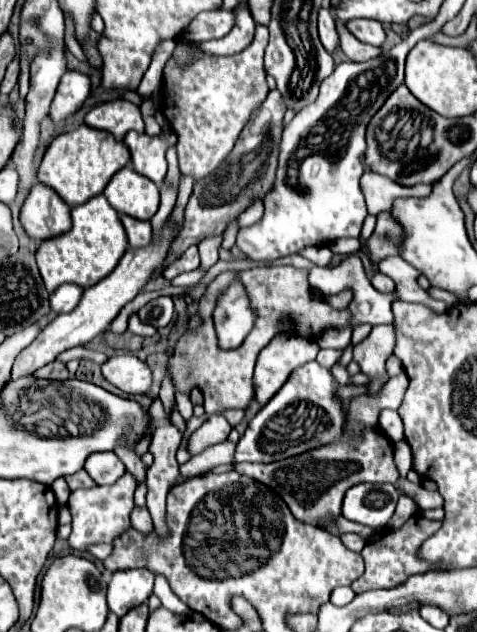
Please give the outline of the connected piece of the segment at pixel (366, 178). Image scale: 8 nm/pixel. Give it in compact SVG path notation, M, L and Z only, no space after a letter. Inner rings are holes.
M365 171L361 177L361 189L367 201L367 209L371 215L381 211L389 211L395 199L403 197L427 197L431 193L431 185L413 185L405 187L387 177L381 177L375 171Z

